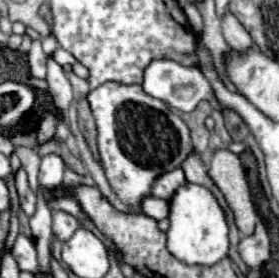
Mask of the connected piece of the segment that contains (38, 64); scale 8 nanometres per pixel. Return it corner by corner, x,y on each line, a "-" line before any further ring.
41,37
33,39
33,45
31,45
31,51
27,53
27,57
29,57
31,75
39,77
39,79
45,79
45,53
41,49

